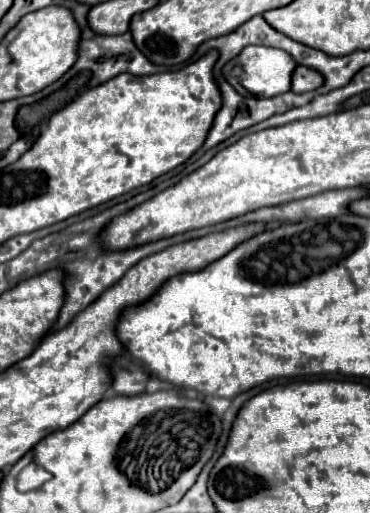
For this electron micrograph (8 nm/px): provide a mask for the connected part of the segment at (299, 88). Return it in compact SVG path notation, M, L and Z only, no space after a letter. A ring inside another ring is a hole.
M297 66L295 72L293 72L293 80L291 80L291 92L309 92L309 90L315 90L319 88L323 82L321 82L321 74L307 68L307 66Z

